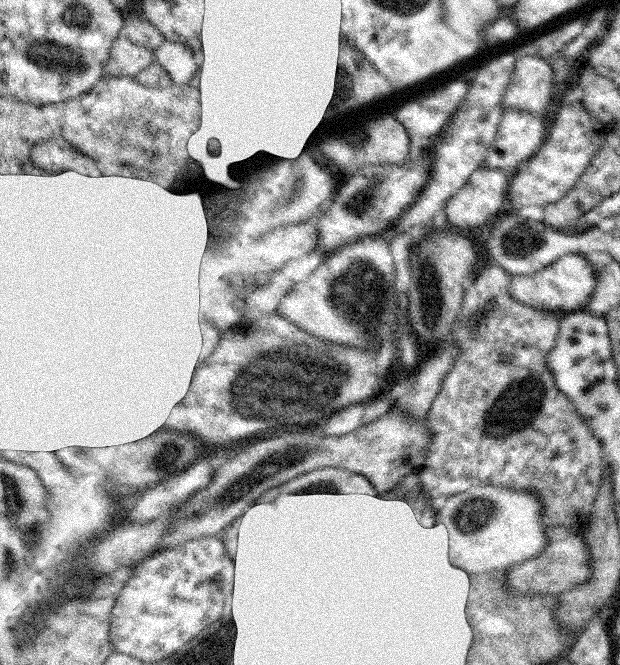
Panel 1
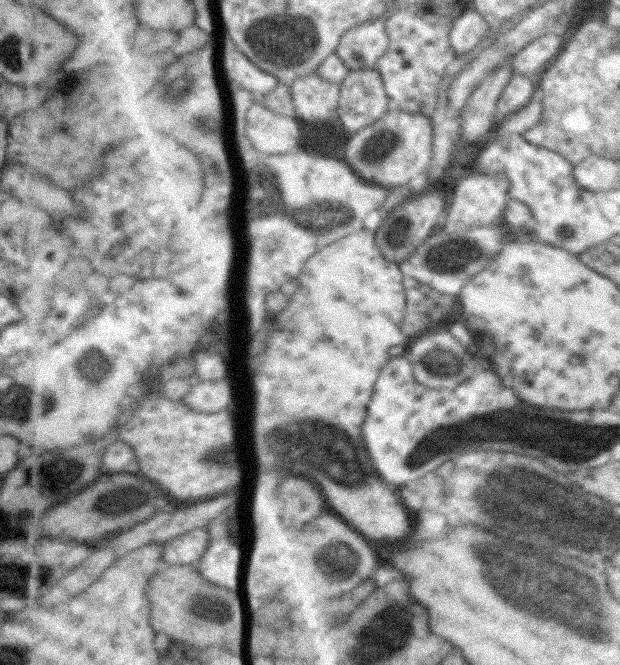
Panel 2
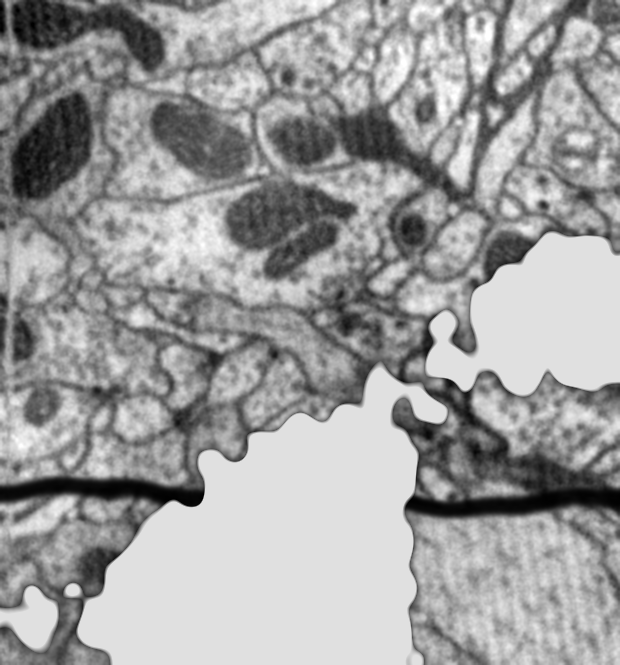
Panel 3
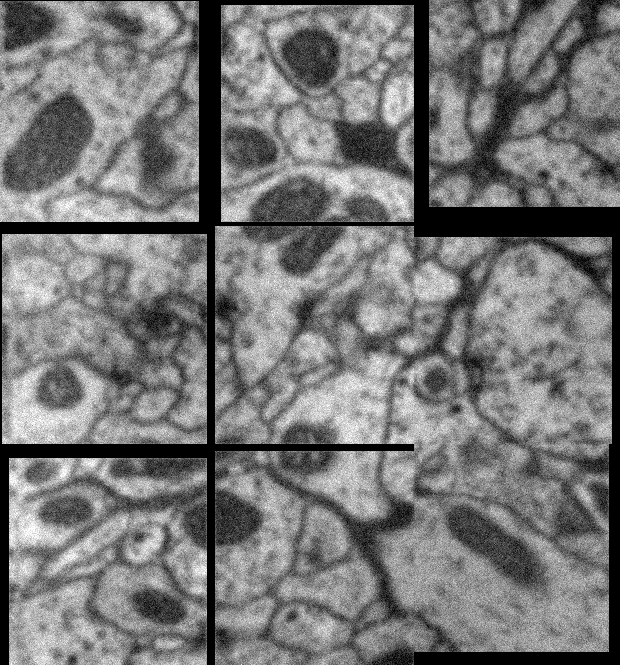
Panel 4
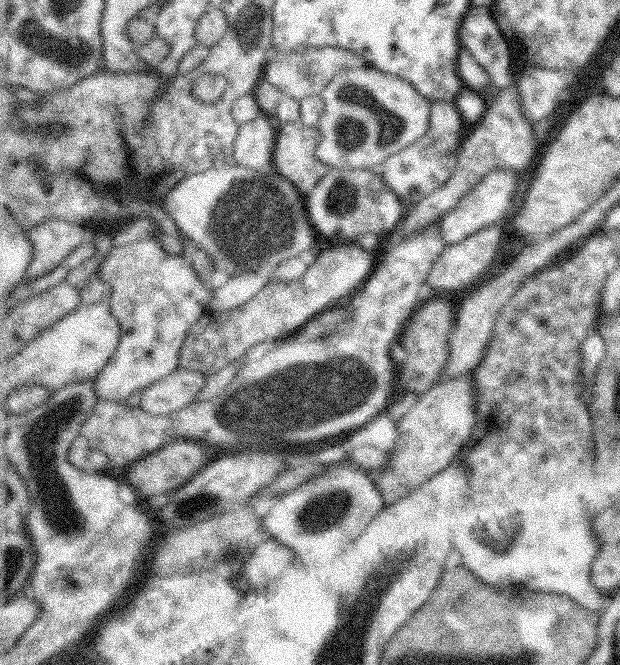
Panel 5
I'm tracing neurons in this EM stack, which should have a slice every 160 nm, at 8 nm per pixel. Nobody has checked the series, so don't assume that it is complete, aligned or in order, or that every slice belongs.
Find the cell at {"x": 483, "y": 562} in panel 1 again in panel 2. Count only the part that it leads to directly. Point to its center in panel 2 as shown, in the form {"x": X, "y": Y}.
{"x": 305, "y": 411}

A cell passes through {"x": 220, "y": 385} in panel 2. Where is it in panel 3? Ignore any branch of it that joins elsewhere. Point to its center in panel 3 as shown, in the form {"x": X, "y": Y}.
{"x": 138, "y": 418}

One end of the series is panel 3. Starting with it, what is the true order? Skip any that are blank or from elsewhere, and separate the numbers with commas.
3, 4, 2, 1, 5

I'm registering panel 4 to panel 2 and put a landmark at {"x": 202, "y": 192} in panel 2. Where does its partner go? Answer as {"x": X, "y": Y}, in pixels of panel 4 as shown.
{"x": 176, "y": 205}

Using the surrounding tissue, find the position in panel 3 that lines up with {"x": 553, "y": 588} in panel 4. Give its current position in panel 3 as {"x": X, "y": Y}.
{"x": 565, "y": 578}

